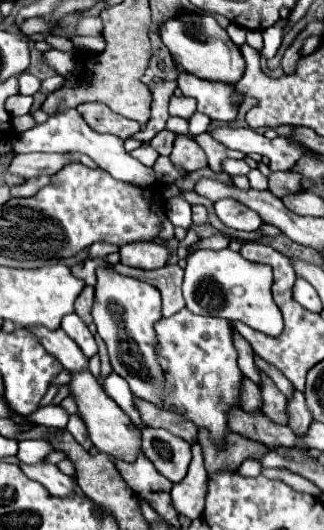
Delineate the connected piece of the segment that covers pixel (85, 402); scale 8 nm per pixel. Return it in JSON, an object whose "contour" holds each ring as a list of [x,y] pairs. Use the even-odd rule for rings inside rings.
{"contour":[[[88,369],[72,373],[68,385],[70,385],[70,397],[76,401],[78,415],[82,415],[82,421],[96,449],[102,453],[110,453],[112,457],[122,457],[124,461],[134,461],[140,451],[140,431],[130,423],[128,415],[104,393],[104,389],[98,385],[92,373]]]}

